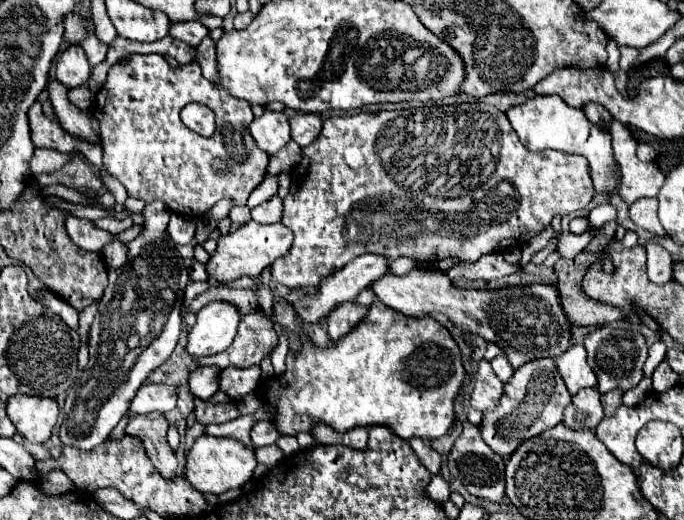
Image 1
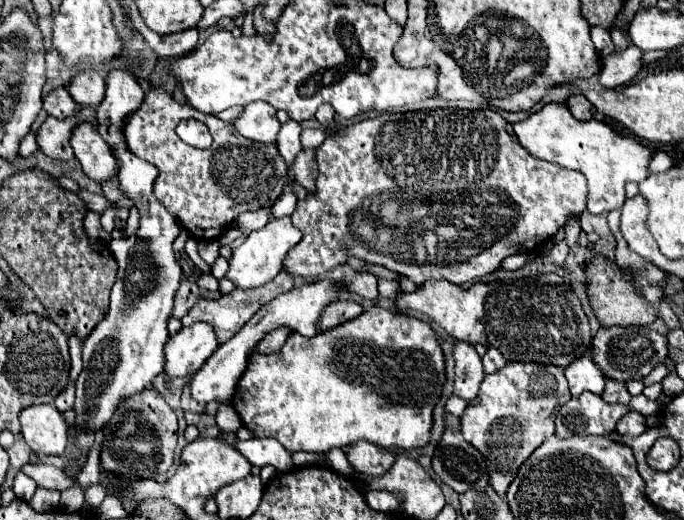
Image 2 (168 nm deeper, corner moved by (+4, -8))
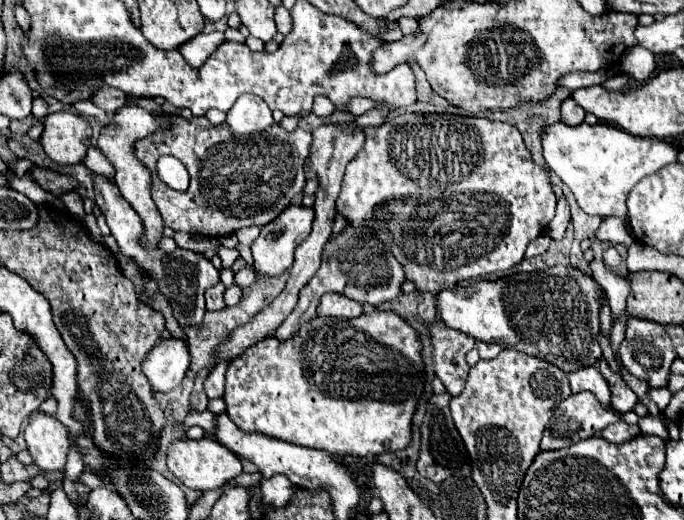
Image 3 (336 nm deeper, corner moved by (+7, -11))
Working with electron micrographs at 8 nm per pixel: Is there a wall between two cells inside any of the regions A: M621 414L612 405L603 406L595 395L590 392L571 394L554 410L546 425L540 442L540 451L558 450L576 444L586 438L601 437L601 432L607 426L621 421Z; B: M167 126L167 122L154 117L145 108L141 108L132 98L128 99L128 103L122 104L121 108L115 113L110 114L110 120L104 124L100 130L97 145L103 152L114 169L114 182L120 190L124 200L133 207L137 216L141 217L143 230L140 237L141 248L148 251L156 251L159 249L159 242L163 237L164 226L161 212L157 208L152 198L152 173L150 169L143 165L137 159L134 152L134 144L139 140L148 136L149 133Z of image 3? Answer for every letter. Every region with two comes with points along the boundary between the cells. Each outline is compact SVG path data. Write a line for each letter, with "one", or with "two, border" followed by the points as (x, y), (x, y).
A: one
B: one

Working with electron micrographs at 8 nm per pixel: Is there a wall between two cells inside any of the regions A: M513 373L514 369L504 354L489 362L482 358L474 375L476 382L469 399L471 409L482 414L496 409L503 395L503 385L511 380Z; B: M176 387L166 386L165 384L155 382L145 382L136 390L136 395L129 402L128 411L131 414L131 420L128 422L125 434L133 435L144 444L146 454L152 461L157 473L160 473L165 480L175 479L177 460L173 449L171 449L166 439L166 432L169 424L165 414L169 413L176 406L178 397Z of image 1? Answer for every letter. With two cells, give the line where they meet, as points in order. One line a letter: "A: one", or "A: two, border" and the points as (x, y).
A: two, border (489, 361), (495, 376), (503, 384)
B: two, border (131, 414), (143, 414), (153, 411), (164, 414)

